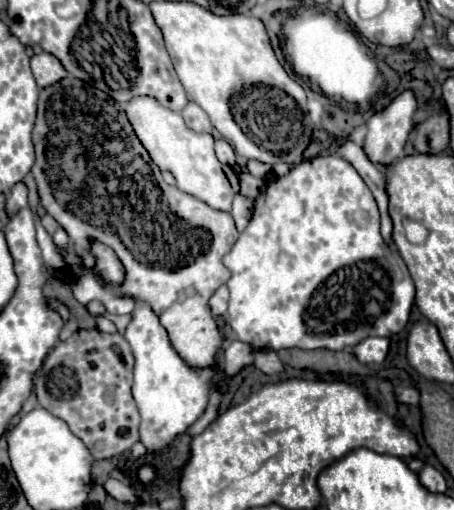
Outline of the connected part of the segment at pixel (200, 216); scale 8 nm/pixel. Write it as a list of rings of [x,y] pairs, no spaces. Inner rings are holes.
[[[66,76],[52,88],[40,90],[32,140],[36,148],[36,164],[32,174],[38,182],[40,202],[46,212],[52,214],[54,220],[70,234],[76,254],[84,258],[88,268],[92,268],[94,260],[88,252],[88,238],[92,236],[108,244],[118,254],[126,272],[118,293],[152,306],[168,330],[172,346],[190,366],[210,366],[214,354],[222,348],[222,334],[216,328],[212,312],[208,310],[208,298],[230,278],[222,258],[240,236],[232,214],[214,210],[206,202],[166,184],[160,170],[136,138],[122,106],[102,90],[72,76]],[[146,182],[156,184],[152,188],[158,188],[158,192],[146,194]]]

